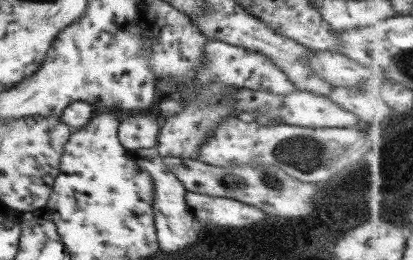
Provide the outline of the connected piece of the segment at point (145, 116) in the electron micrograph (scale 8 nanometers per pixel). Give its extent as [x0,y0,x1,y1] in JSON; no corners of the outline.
[117,110,160,150]

